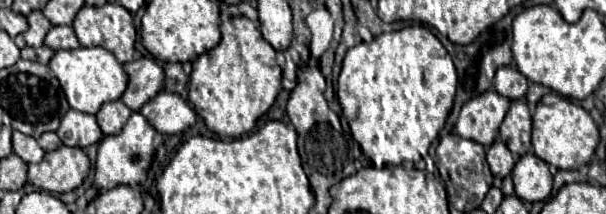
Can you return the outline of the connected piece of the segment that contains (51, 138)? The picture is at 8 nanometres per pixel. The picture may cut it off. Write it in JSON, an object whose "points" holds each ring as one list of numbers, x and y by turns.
{"points":[[45,133,45,135,39,137,39,145,41,145,43,151,55,151,55,149,59,149,63,143,61,143,61,139,59,139,55,133]]}

